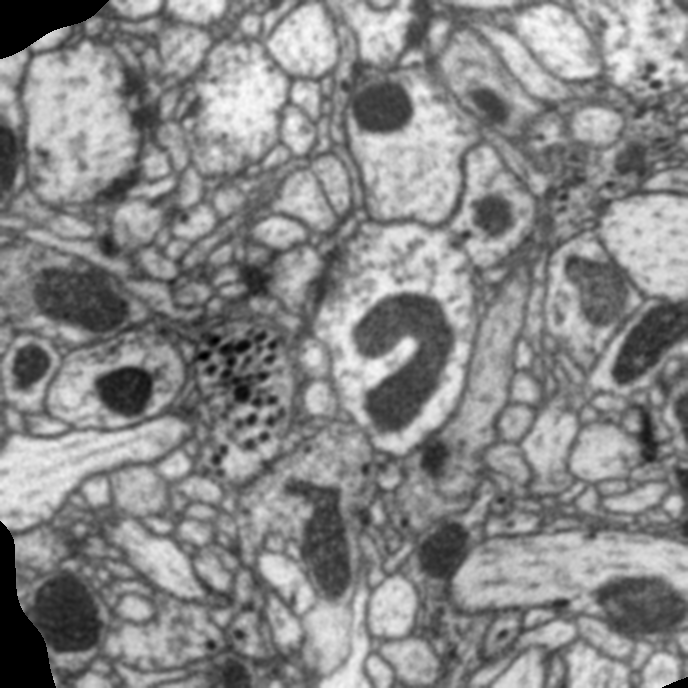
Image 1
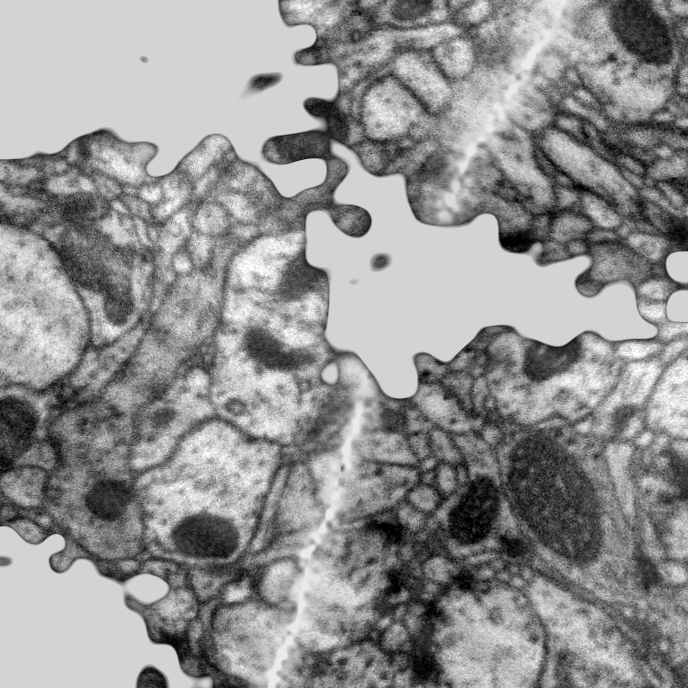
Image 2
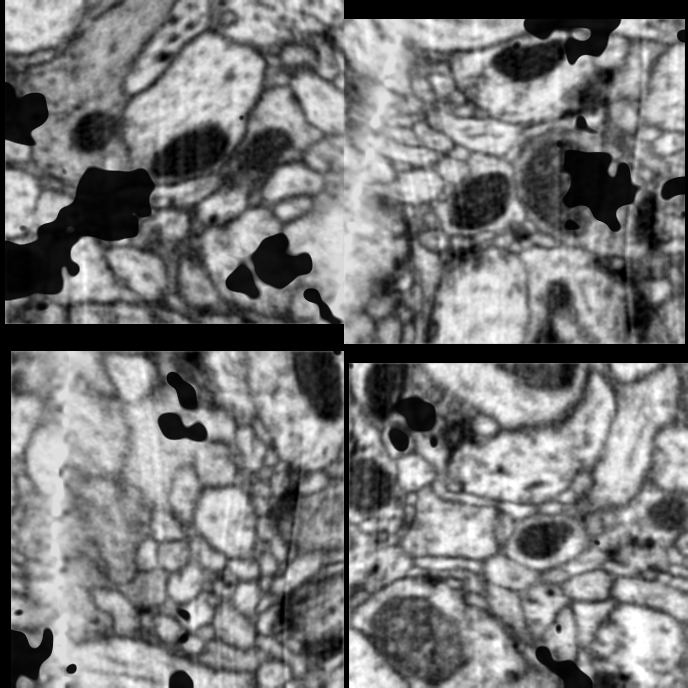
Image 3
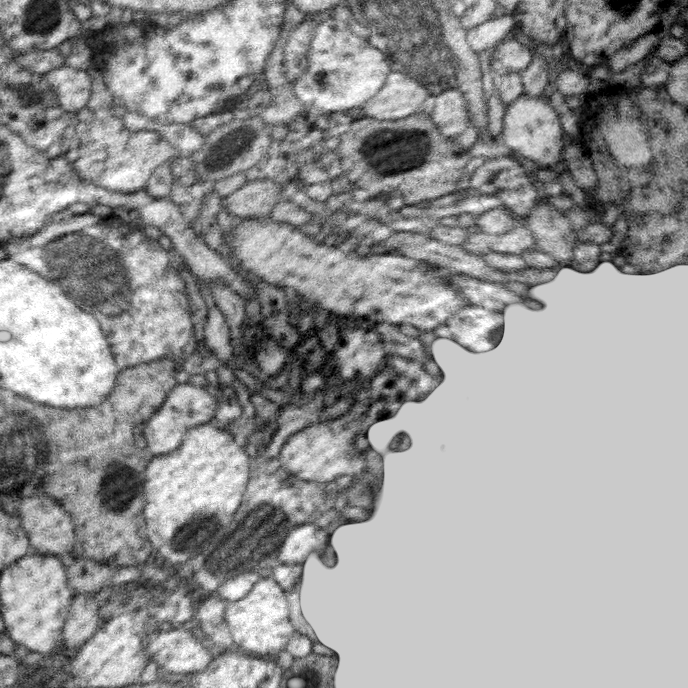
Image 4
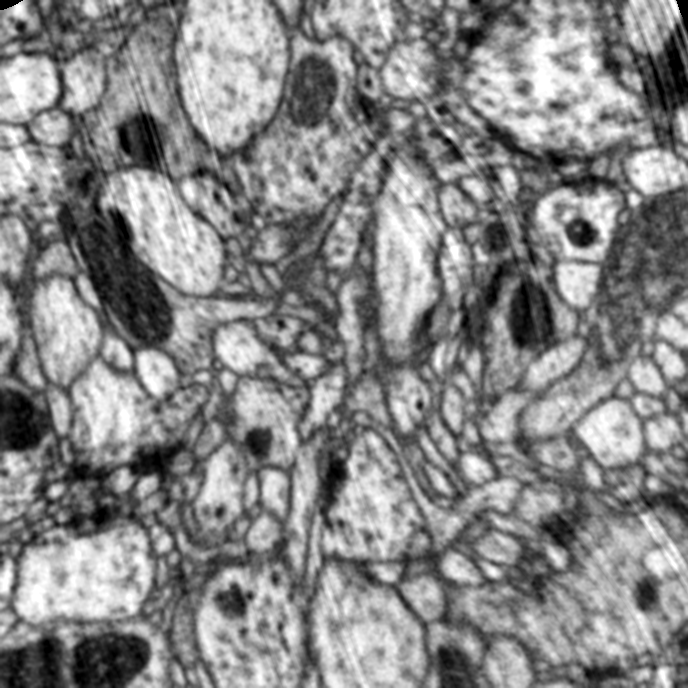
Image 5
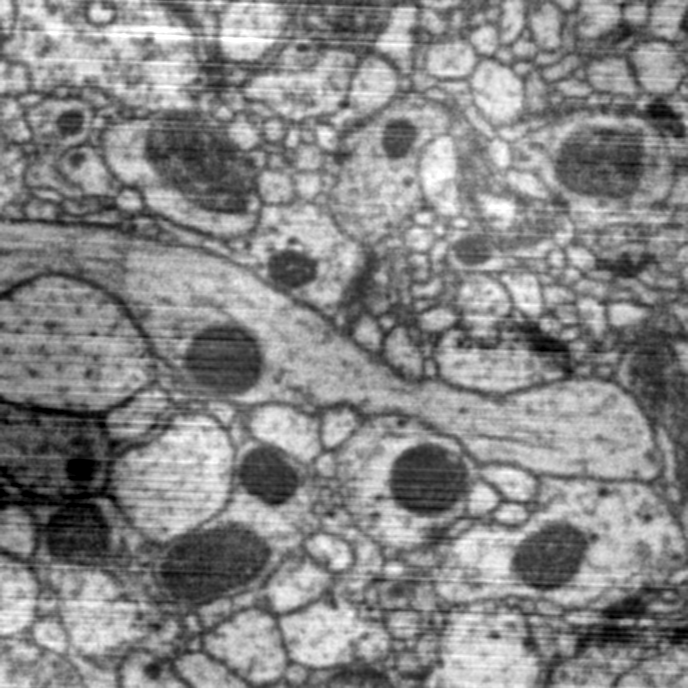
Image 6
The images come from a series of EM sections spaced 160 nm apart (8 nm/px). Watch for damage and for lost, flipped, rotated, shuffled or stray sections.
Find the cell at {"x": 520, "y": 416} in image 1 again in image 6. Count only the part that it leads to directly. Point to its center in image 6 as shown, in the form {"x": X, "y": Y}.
{"x": 276, "y": 188}

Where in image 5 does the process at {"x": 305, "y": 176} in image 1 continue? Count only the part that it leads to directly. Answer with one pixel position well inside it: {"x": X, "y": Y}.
{"x": 240, "y": 350}

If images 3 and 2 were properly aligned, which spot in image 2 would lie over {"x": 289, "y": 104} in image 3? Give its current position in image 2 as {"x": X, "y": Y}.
{"x": 295, "y": 484}

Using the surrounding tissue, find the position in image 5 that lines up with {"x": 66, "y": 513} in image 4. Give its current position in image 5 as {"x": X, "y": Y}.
{"x": 104, "y": 95}

